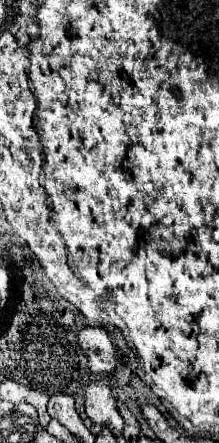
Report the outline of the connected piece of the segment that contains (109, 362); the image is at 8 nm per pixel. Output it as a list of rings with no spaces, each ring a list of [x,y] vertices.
[[[85,327],[79,331],[77,341],[89,357],[89,369],[93,373],[113,373],[121,361],[117,345],[107,329]]]

